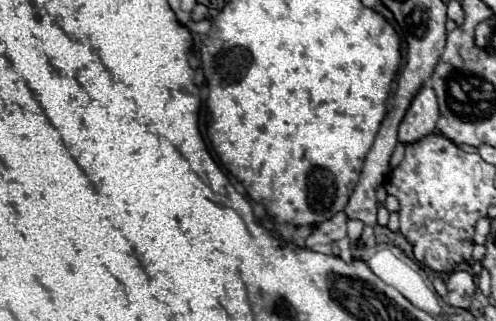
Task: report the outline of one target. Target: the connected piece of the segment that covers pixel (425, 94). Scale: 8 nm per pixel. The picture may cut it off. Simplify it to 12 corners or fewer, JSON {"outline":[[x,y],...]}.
{"outline":[[424,86],[400,124],[398,142],[414,144],[436,130],[438,104]]}

